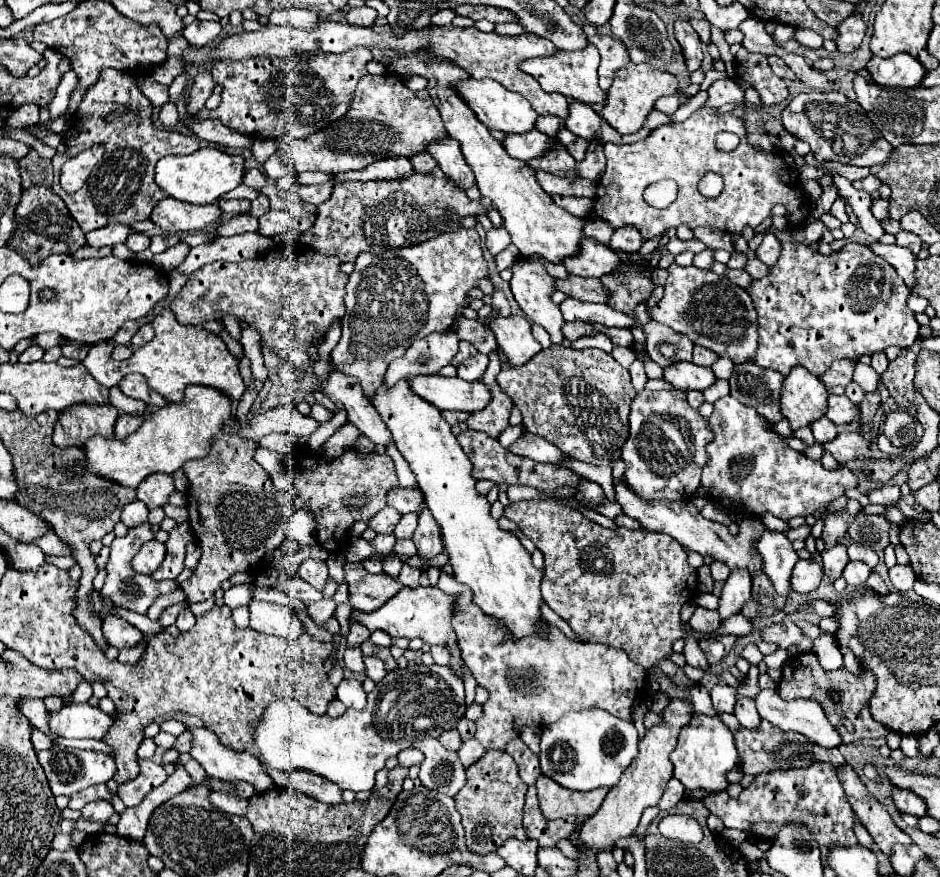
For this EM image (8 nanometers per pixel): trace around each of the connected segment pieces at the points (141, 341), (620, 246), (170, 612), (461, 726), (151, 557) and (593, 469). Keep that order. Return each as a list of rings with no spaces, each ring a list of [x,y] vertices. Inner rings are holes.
[[[146,324],[146,326],[142,326],[142,328],[134,334],[134,338],[132,338],[132,346],[134,346],[134,348],[144,346],[146,342],[152,340],[152,336],[154,336],[154,330],[152,330],[150,324]]]
[[[630,226],[614,230],[612,240],[610,240],[610,248],[624,256],[636,254],[640,246],[642,246],[642,236],[640,236],[640,232],[636,232],[636,228],[630,228]]]
[[[176,604],[176,606],[166,608],[166,610],[160,614],[158,624],[162,624],[162,628],[168,628],[170,624],[174,624],[174,622],[176,622],[176,616],[178,616],[178,610],[182,610],[182,608],[188,608],[188,604]]]
[[[462,718],[462,720],[458,722],[458,732],[460,732],[462,740],[468,740],[468,738],[474,736],[474,732],[476,732],[476,724],[474,724],[472,720],[468,720],[468,718]]]
[[[150,540],[150,542],[142,544],[138,554],[134,556],[132,568],[140,574],[152,574],[162,564],[164,556],[166,556],[166,546],[158,540]]]
[[[562,460],[558,462],[558,464],[554,464],[554,466],[560,466],[560,468],[568,468],[568,470],[572,470],[574,474],[580,474],[580,476],[584,476],[584,478],[590,478],[592,482],[596,482],[596,484],[600,484],[602,486],[602,490],[604,490],[604,494],[610,498],[610,500],[614,500],[614,484],[612,484],[612,470],[610,470],[610,466],[606,466],[606,464],[602,464],[602,466],[596,466],[596,464],[588,464],[588,462],[580,462],[580,460],[566,460],[564,464],[562,464]]]

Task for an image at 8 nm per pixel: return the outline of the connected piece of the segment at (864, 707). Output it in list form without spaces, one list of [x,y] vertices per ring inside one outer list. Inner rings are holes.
[[[802,652],[802,654],[790,656],[784,662],[782,680],[780,680],[776,690],[782,696],[782,700],[814,698],[816,702],[820,702],[822,708],[824,708],[826,718],[840,732],[844,742],[850,744],[850,742],[858,742],[858,740],[864,740],[864,738],[886,737],[890,731],[870,716],[868,702],[870,702],[870,696],[874,694],[874,684],[876,684],[874,674],[870,674],[870,668],[866,668],[862,664],[860,664],[860,674],[852,674],[846,668],[834,670],[834,672],[826,672],[820,666],[820,662],[818,662],[814,652]],[[844,720],[848,720],[852,726],[846,728]]]

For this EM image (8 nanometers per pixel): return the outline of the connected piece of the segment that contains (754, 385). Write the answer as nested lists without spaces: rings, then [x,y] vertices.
[[[754,362],[734,364],[730,376],[730,396],[738,402],[756,408],[770,422],[780,422],[780,390],[782,376],[774,370],[764,370]]]

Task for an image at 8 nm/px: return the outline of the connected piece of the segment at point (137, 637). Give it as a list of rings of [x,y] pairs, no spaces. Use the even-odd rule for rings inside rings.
[[[114,614],[102,618],[102,632],[104,632],[106,642],[116,648],[136,646],[144,638],[144,634],[138,628],[134,628],[124,618],[114,616]]]

